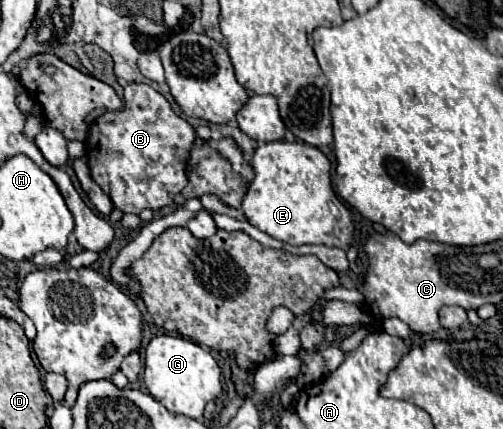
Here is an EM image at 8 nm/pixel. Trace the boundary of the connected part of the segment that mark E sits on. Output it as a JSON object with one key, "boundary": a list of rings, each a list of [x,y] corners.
{"boundary":[[[272,141],[262,143],[250,163],[256,177],[242,201],[242,209],[254,227],[290,245],[320,243],[348,249],[354,225],[348,209],[332,189],[330,161],[320,149],[298,141]]]}

